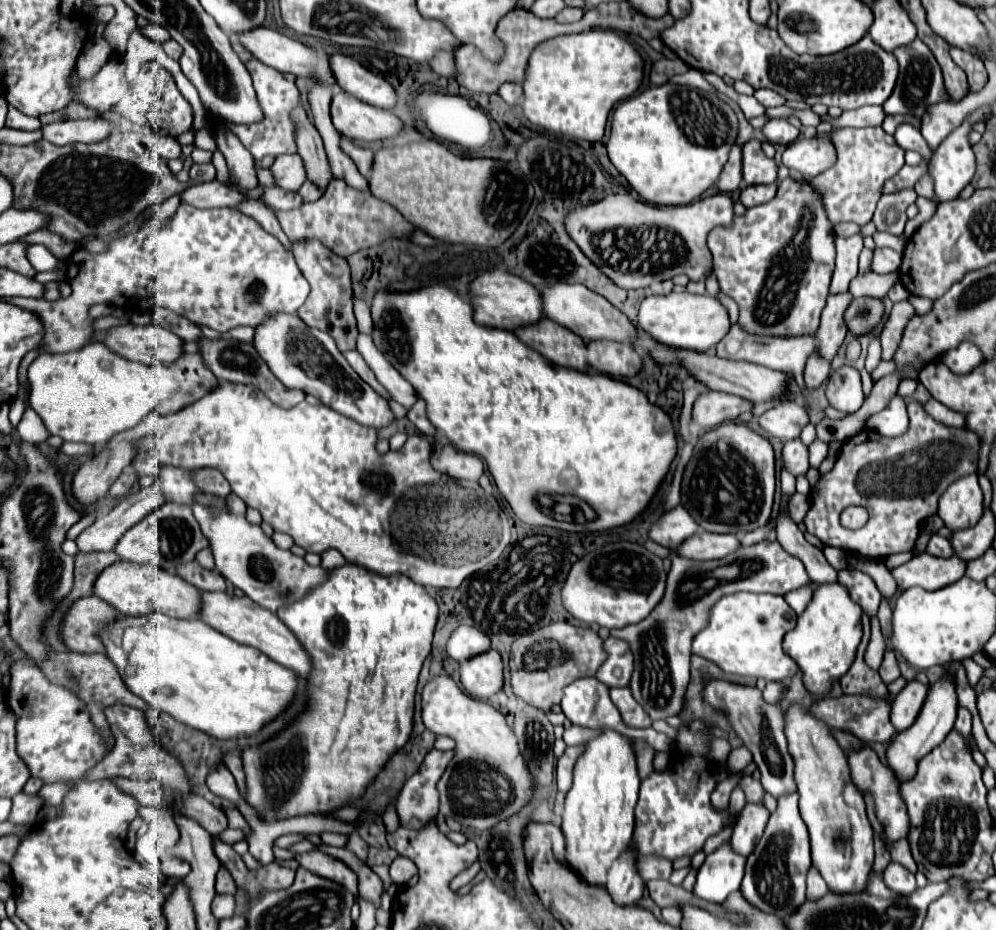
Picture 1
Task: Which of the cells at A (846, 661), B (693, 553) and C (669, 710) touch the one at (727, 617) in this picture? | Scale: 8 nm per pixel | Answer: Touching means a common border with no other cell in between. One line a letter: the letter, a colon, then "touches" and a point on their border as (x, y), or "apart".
A: touches (786, 651)
B: apart
C: touches (722, 597)

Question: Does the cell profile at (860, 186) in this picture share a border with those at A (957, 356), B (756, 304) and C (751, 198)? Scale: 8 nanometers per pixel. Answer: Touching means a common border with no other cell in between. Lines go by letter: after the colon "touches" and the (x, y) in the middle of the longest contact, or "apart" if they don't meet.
A: apart
B: touches (822, 201)
C: apart

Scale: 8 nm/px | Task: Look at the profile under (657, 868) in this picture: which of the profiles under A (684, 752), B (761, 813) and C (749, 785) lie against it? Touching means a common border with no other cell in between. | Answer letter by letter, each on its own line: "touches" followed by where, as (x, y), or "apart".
A: touches (655, 853)
B: apart
C: apart

